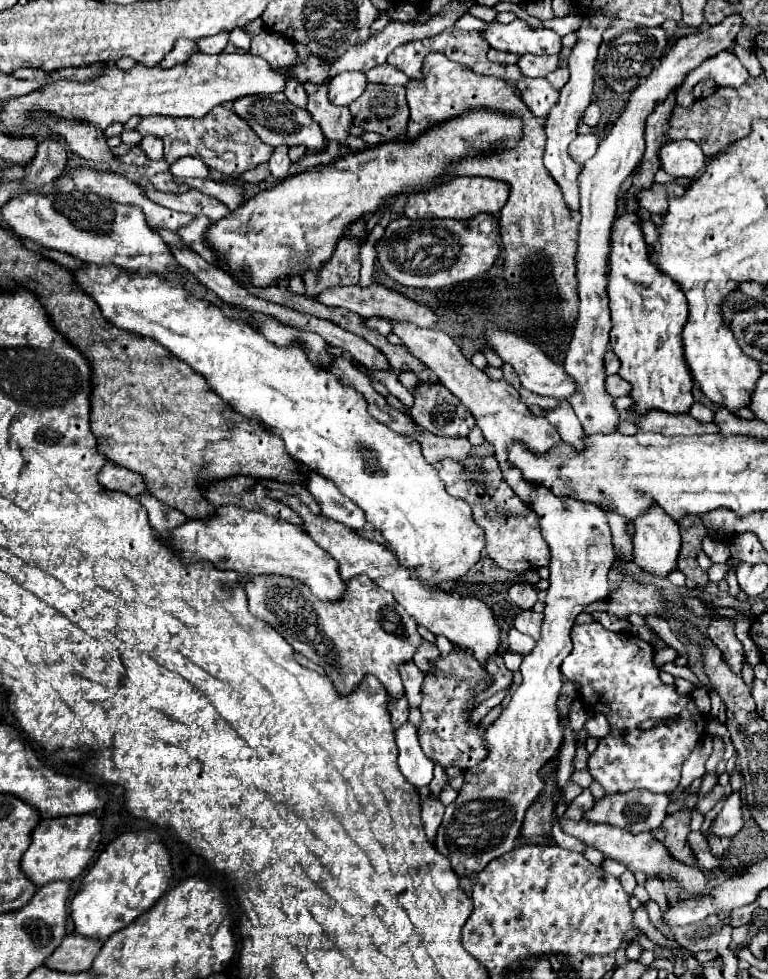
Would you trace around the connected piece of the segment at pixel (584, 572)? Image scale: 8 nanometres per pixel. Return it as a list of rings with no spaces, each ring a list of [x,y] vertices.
[[[511,467],[511,471],[503,471],[503,477],[519,499],[531,499],[531,509],[537,513],[543,539],[551,549],[551,587],[547,589],[545,599],[541,639],[521,663],[523,681],[503,709],[501,717],[485,733],[489,755],[479,765],[465,771],[465,783],[459,797],[445,809],[443,823],[437,831],[435,847],[451,859],[459,877],[481,871],[489,861],[521,847],[523,843],[521,825],[525,813],[543,791],[539,769],[557,755],[563,739],[557,699],[563,685],[561,663],[571,653],[569,633],[575,617],[587,605],[607,597],[607,573],[615,561],[611,549],[611,529],[603,511],[591,507],[591,503],[559,499],[549,491],[543,491],[543,487],[539,487],[539,491],[531,491],[515,467]]]

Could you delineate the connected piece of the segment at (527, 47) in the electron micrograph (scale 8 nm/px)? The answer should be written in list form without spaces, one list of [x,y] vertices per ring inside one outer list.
[[[515,19],[509,25],[503,23],[489,23],[483,31],[485,41],[497,49],[515,55],[559,55],[561,51],[561,37],[545,27],[531,27],[523,19]]]

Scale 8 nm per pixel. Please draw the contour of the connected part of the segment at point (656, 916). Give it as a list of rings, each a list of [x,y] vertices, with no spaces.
[[[649,899],[649,901],[647,901],[643,907],[647,909],[651,923],[653,923],[653,925],[659,929],[659,931],[663,931],[663,933],[665,933],[669,939],[673,939],[673,933],[671,933],[671,931],[669,931],[669,927],[662,922],[662,912],[659,905],[655,901],[651,901],[651,899]]]

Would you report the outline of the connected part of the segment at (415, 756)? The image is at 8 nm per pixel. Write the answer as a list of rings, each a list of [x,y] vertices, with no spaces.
[[[403,723],[395,731],[397,747],[399,747],[399,769],[417,789],[425,787],[433,779],[433,763],[427,759],[419,747],[417,727],[413,723]]]

